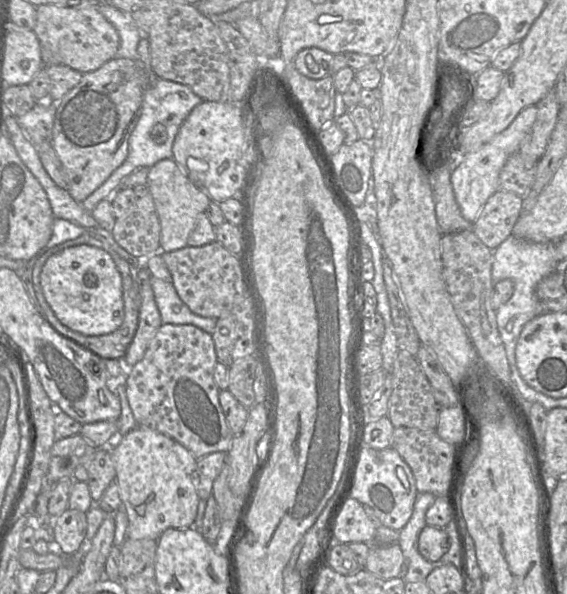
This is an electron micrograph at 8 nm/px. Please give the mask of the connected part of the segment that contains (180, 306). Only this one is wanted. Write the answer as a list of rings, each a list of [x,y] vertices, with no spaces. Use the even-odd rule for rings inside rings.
[[[154,276],[150,278],[157,308],[163,324],[191,324],[213,334],[217,318],[202,317],[193,313],[178,296],[173,284]]]

